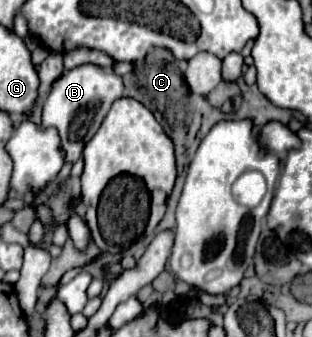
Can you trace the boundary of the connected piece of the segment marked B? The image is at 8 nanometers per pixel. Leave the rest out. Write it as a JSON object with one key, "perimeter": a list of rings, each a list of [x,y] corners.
{"perimeter":[[[86,63],[78,65],[70,71],[64,71],[54,83],[42,107],[42,127],[54,127],[62,139],[62,151],[66,155],[66,163],[74,163],[84,145],[94,137],[100,129],[110,105],[124,95],[124,85],[120,75],[110,69],[102,69],[98,65]]]}

